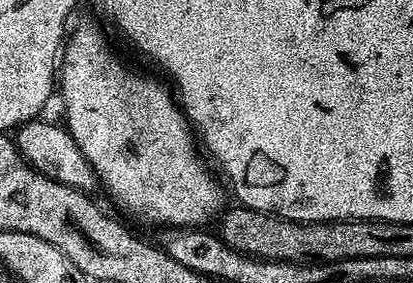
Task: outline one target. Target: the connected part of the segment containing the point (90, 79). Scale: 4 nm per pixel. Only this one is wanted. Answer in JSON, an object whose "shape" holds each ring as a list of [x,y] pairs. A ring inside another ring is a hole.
{"shape":[[[87,23],[73,31],[61,52],[61,70],[57,75],[57,83],[61,91],[63,87],[63,99],[67,102],[67,132],[73,141],[77,141],[89,165],[93,165],[99,187],[107,190],[108,197],[125,214],[143,223],[156,223],[163,227],[159,229],[195,229],[206,224],[203,223],[206,219],[214,220],[224,206],[220,180],[211,176],[212,168],[205,162],[197,136],[189,126],[172,88],[162,78],[154,79],[151,75],[142,75],[126,67],[111,52],[106,37],[93,24]]]}

